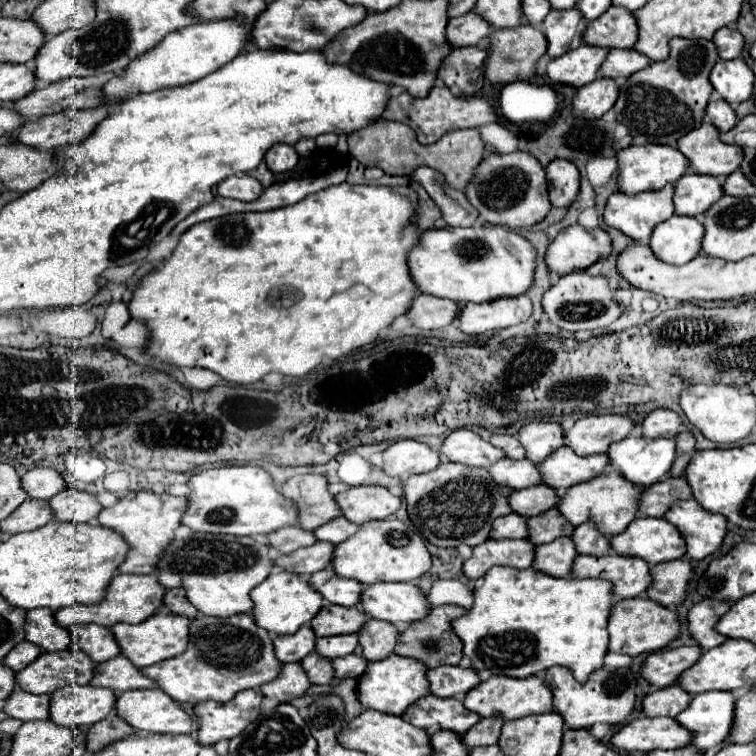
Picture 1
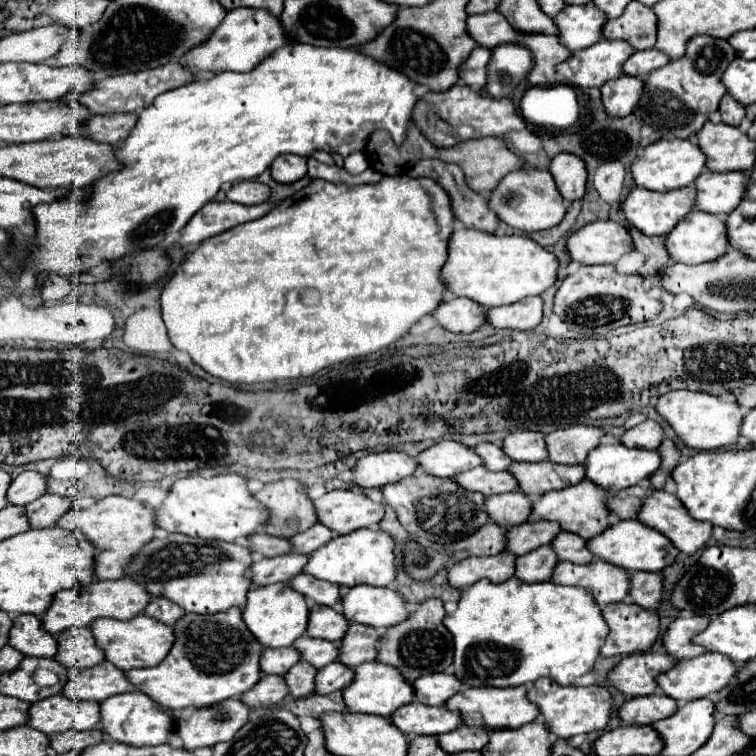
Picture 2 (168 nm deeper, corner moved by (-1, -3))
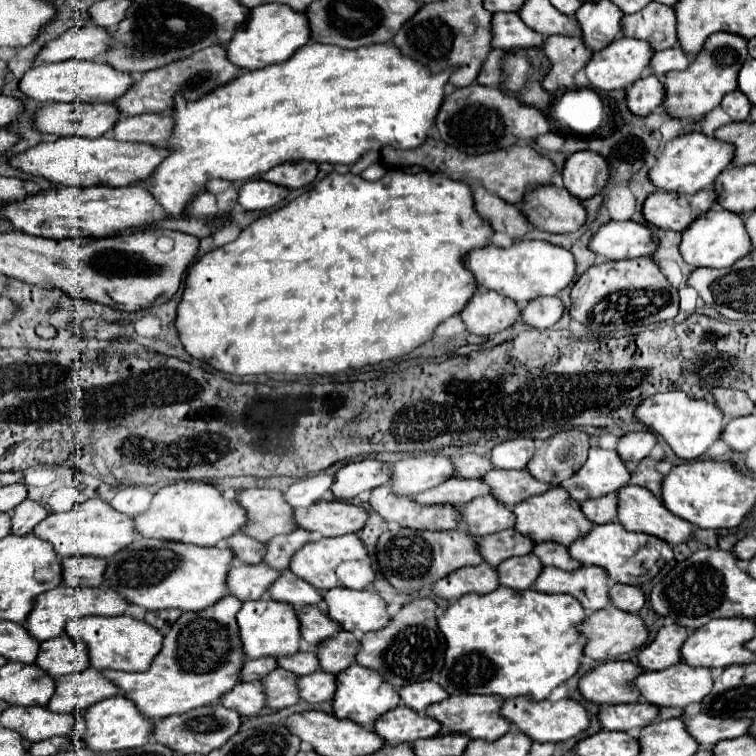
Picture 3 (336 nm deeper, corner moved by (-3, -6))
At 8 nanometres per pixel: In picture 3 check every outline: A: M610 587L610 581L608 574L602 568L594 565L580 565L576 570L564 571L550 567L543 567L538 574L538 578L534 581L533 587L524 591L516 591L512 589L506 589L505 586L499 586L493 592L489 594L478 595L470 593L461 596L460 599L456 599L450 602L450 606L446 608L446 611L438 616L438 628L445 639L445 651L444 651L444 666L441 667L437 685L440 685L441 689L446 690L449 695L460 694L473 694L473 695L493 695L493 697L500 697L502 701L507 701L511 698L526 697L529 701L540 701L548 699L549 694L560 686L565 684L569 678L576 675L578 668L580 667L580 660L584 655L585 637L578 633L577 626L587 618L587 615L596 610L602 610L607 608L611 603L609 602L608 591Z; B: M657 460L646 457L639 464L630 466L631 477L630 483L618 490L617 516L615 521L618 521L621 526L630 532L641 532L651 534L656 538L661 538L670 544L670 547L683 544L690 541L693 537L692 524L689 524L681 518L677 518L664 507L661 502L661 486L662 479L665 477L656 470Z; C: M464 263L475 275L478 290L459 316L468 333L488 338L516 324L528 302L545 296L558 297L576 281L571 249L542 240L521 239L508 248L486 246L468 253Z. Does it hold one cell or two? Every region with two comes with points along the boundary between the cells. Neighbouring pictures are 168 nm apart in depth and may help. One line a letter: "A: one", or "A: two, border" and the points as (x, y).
A: two, border (533, 588), (545, 593), (568, 593), (580, 604), (587, 614)
B: two, border (630, 483), (641, 485), (658, 497)
C: two, border (478, 290), (493, 289), (511, 297), (521, 308)

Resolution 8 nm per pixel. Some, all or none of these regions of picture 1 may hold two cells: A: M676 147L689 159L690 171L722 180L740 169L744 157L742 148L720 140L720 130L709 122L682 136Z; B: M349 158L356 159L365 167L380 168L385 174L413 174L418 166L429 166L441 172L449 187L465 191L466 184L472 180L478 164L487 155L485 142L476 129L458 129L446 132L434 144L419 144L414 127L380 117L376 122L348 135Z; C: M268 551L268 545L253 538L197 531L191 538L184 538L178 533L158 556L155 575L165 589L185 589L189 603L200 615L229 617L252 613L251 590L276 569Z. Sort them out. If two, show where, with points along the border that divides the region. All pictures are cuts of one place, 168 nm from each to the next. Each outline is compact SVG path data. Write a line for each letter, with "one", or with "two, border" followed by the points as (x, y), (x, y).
A: one
B: one
C: one

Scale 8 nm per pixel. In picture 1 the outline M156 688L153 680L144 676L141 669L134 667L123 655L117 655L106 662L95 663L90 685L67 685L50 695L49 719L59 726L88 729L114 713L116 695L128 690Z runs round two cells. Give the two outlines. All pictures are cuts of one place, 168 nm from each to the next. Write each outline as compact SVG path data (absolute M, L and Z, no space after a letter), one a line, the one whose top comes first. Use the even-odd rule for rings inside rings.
M117 655L106 662L95 663L90 685L109 688L116 695L128 690L156 688L153 680L144 676L141 669L134 667L123 655Z
M67 685L51 693L49 719L59 726L88 729L114 713L115 699L109 688Z

